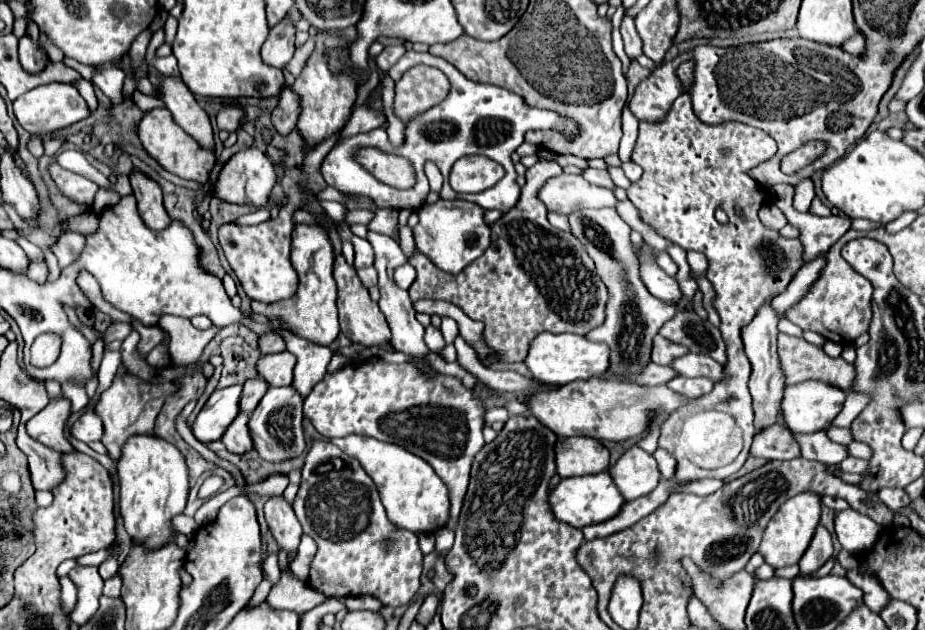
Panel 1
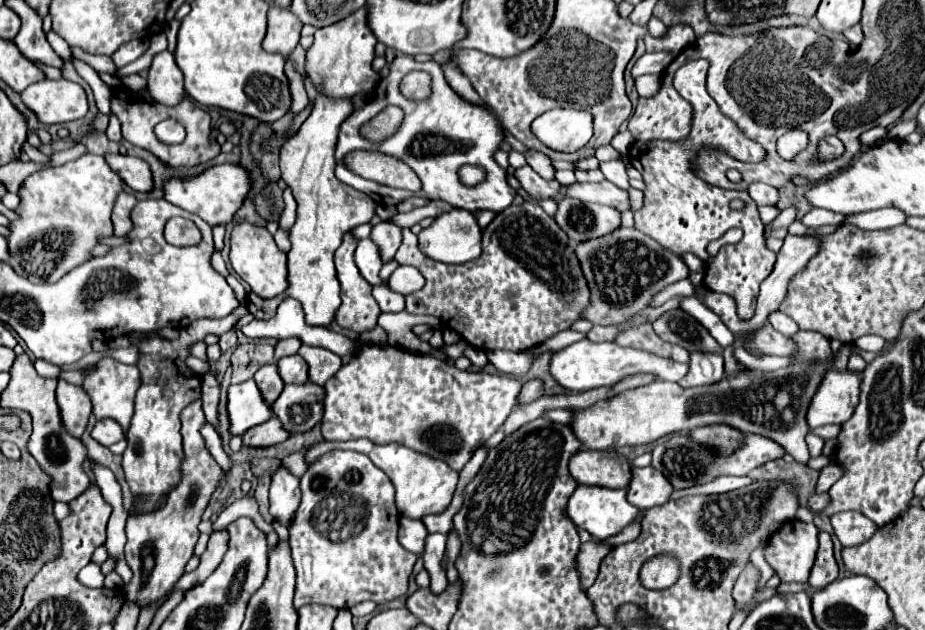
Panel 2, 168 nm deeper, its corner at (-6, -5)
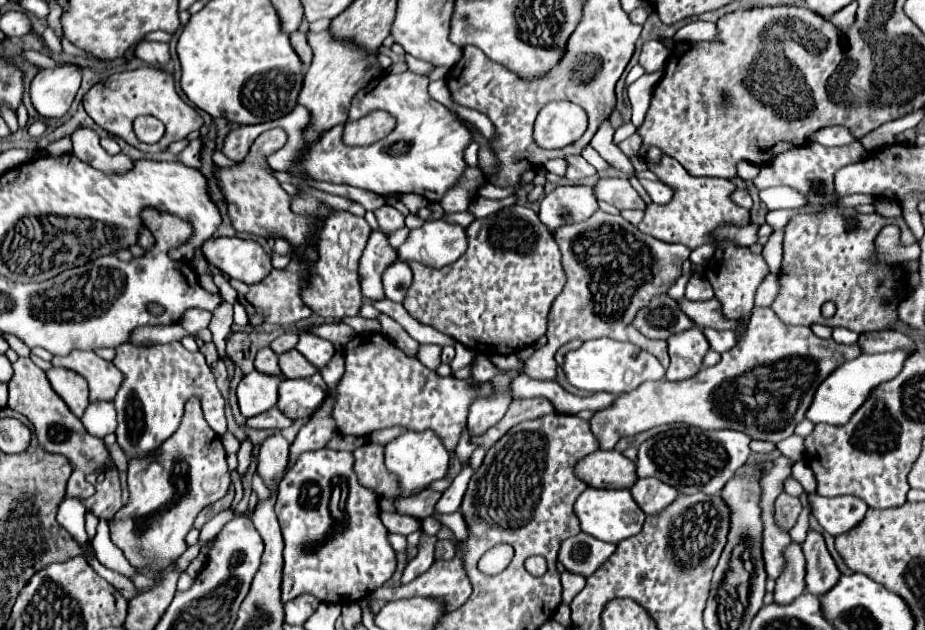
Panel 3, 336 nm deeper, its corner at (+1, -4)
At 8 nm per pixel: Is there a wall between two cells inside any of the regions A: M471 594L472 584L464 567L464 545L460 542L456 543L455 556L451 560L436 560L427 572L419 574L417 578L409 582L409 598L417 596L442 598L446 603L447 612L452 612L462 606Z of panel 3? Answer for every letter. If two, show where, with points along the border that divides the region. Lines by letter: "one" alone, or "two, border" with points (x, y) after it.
A: one

